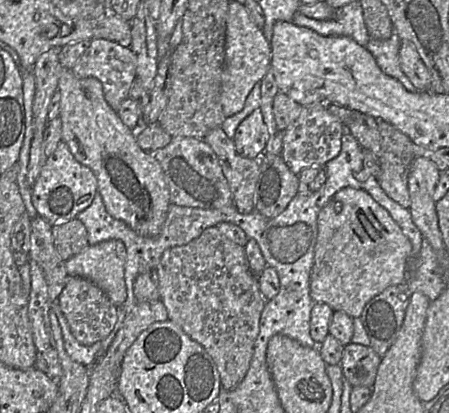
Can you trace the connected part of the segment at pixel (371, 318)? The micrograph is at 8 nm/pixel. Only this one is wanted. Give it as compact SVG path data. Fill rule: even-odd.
M406 283L387 287L364 307L360 320L370 340L370 347L384 356L395 342L409 303Z

